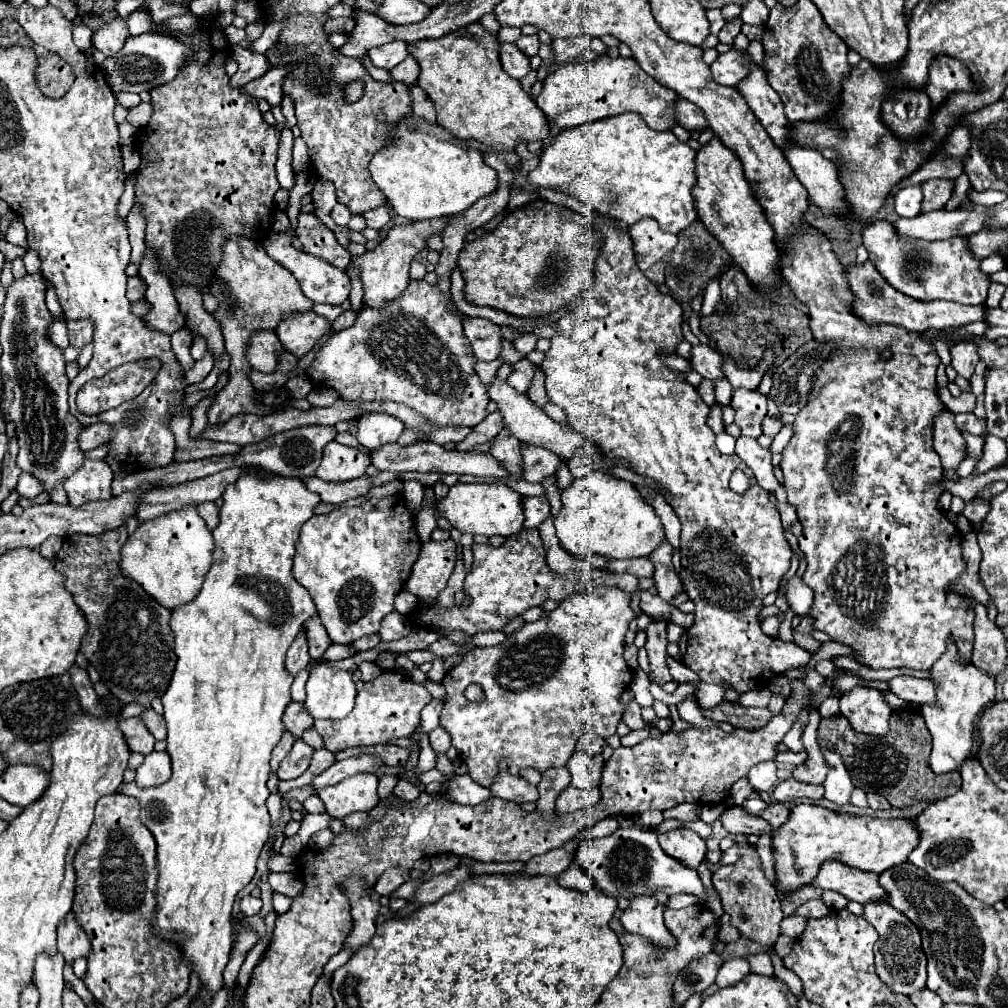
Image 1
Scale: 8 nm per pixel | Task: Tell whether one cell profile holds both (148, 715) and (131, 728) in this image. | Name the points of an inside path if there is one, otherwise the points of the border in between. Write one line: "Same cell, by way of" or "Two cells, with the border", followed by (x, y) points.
Two cells, with the border (140, 716), (142, 723), (144, 723), (146, 729), (148, 729), (148, 731), (152, 733), (156, 740)

